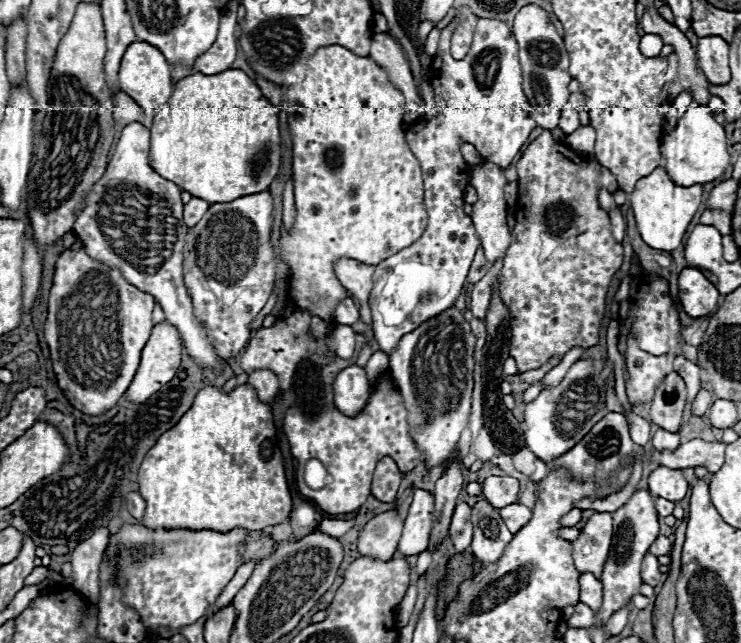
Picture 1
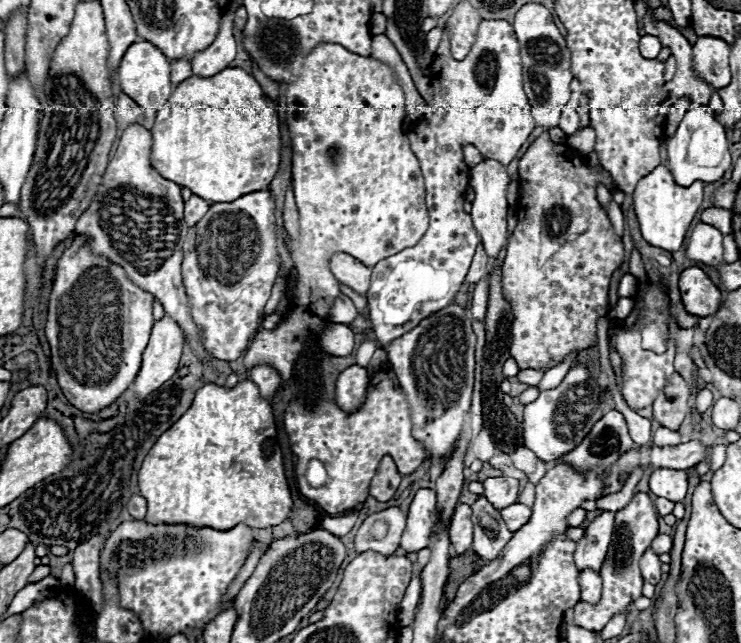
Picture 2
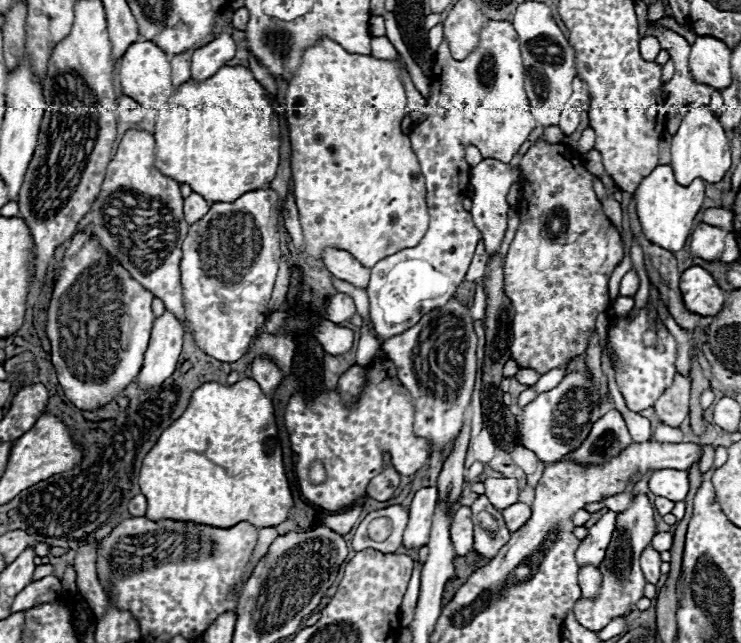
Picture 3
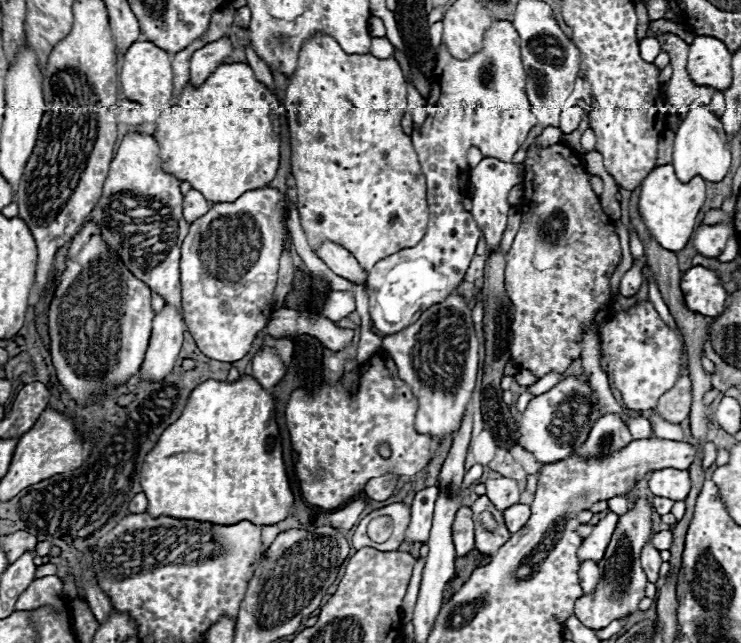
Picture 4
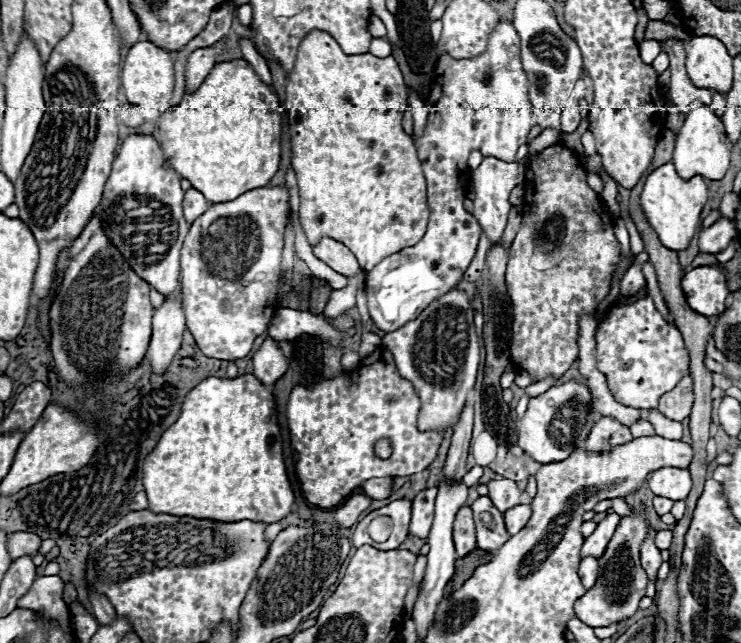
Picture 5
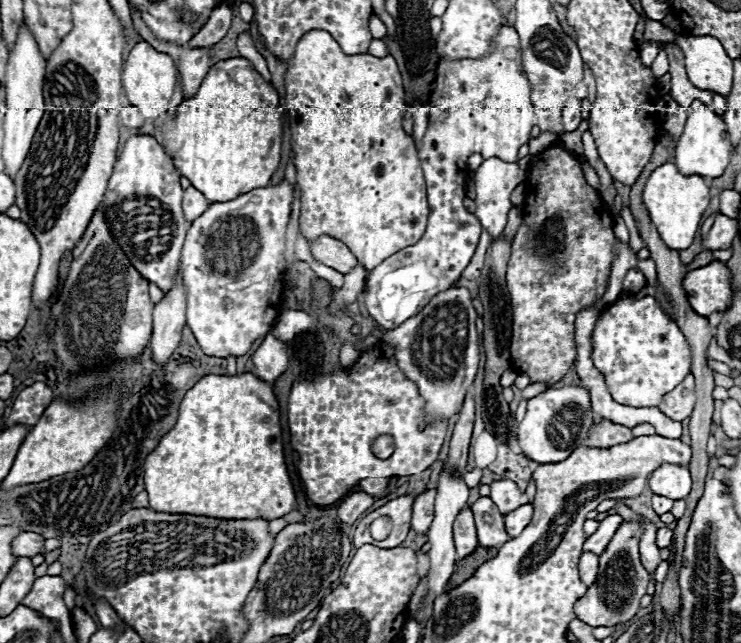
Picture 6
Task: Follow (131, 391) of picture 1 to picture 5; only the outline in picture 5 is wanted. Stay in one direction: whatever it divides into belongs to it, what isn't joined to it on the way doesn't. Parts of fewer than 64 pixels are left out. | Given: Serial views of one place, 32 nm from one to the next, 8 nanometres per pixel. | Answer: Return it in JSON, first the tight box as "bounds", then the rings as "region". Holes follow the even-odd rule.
{"bounds":[148,294,186,374],"region":[[[178,294],[176,298],[166,298],[162,306],[154,310],[154,328],[148,346],[148,360],[154,374],[164,374],[170,366],[174,354],[180,348],[184,328],[186,318],[182,294]]]}

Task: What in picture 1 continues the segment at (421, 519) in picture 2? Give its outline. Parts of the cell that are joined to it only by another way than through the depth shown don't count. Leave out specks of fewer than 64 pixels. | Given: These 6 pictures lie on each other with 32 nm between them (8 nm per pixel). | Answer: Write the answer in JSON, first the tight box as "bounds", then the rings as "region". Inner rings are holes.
{"bounds":[398,490,434,556],"region":[[[416,490],[414,500],[410,504],[410,512],[406,516],[404,532],[398,544],[402,556],[414,556],[428,548],[430,532],[434,524],[434,494],[428,490]]]}

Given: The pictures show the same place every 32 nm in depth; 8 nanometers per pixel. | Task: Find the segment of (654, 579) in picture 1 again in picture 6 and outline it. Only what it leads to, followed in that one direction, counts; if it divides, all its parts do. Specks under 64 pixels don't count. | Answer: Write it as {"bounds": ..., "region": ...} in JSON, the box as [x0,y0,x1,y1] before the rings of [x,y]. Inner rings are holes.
{"bounds":[616,502,660,572],"region":[[[616,502],[616,508],[620,512],[620,516],[624,520],[632,520],[632,522],[638,522],[642,526],[642,536],[640,536],[640,558],[642,558],[642,564],[648,572],[654,572],[658,562],[660,562],[660,548],[656,546],[656,526],[654,522],[650,522],[648,518],[644,518],[642,514],[636,514],[632,512],[630,508],[622,506],[620,502]]]}

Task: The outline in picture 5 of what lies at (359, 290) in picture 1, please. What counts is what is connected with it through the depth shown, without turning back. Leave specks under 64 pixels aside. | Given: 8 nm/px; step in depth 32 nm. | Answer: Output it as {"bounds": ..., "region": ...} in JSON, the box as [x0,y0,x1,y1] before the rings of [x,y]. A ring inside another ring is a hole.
{"bounds":[312,238,360,276],"region":[[[322,238],[316,246],[312,246],[312,252],[318,260],[328,264],[332,270],[336,270],[342,276],[350,276],[360,270],[352,252],[344,244],[336,242],[332,238]]]}

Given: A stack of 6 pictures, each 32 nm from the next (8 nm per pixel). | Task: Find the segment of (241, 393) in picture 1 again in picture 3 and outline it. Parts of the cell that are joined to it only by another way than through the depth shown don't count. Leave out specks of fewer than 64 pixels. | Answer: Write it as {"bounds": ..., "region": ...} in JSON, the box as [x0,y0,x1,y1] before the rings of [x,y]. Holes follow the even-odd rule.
{"bounds":[140,378,294,528],"region":[[[244,378],[232,386],[204,382],[192,392],[184,414],[162,432],[154,448],[146,454],[140,470],[140,488],[148,498],[146,516],[150,520],[192,520],[218,528],[230,528],[238,522],[250,522],[258,528],[284,522],[294,502],[282,464],[272,398],[252,378]]]}

